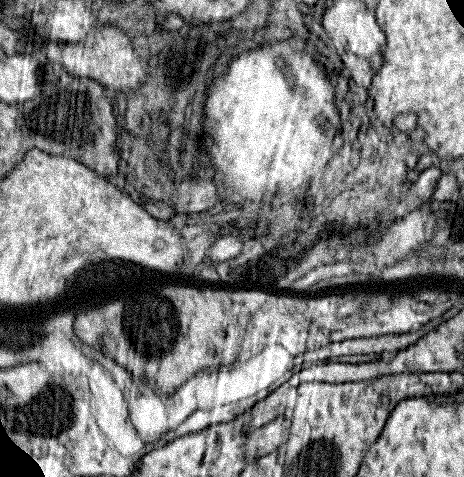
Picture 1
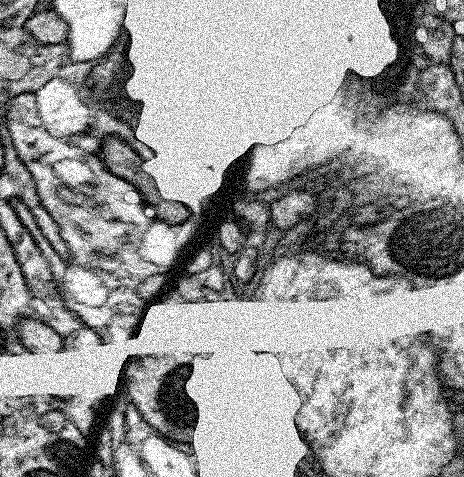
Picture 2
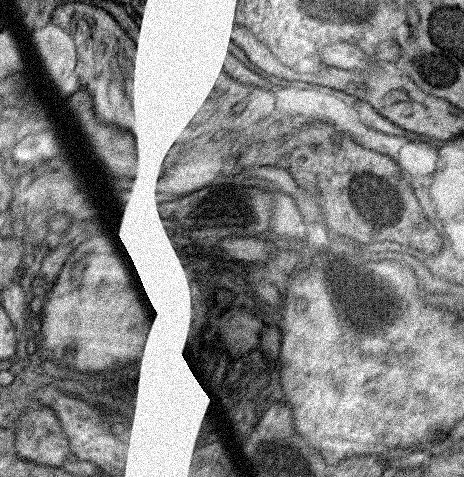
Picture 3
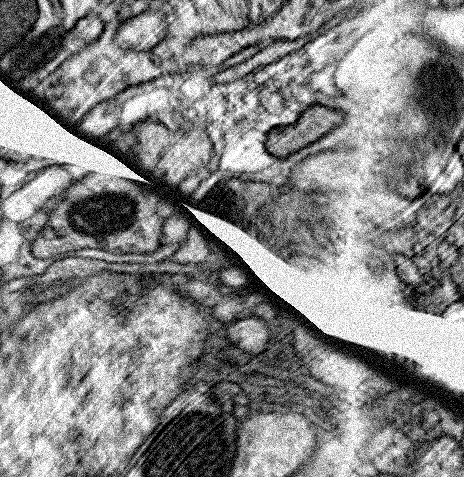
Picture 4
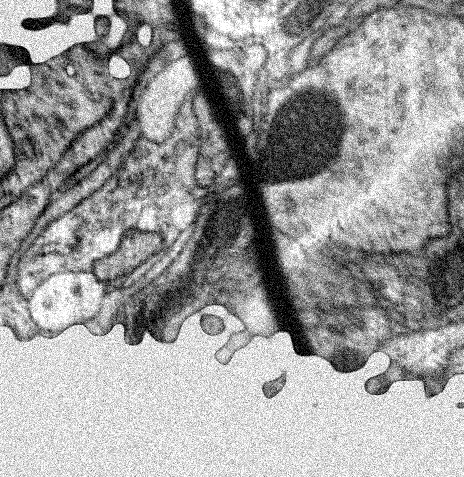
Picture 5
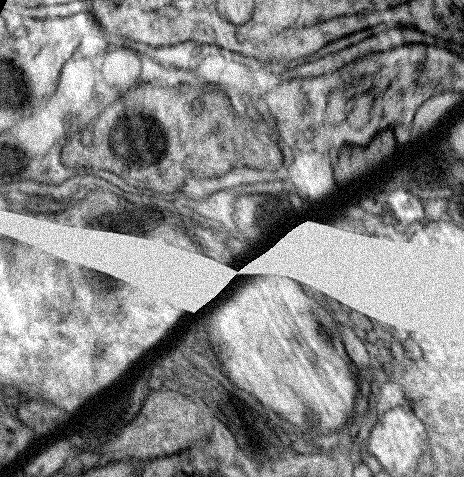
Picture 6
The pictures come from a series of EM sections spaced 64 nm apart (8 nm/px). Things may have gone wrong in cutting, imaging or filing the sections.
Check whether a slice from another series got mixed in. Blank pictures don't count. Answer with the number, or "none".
none

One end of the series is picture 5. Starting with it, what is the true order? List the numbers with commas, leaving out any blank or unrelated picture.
5, 1, 3, 6, 4, 2

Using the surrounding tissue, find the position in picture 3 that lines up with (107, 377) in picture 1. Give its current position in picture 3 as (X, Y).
(434, 204)

